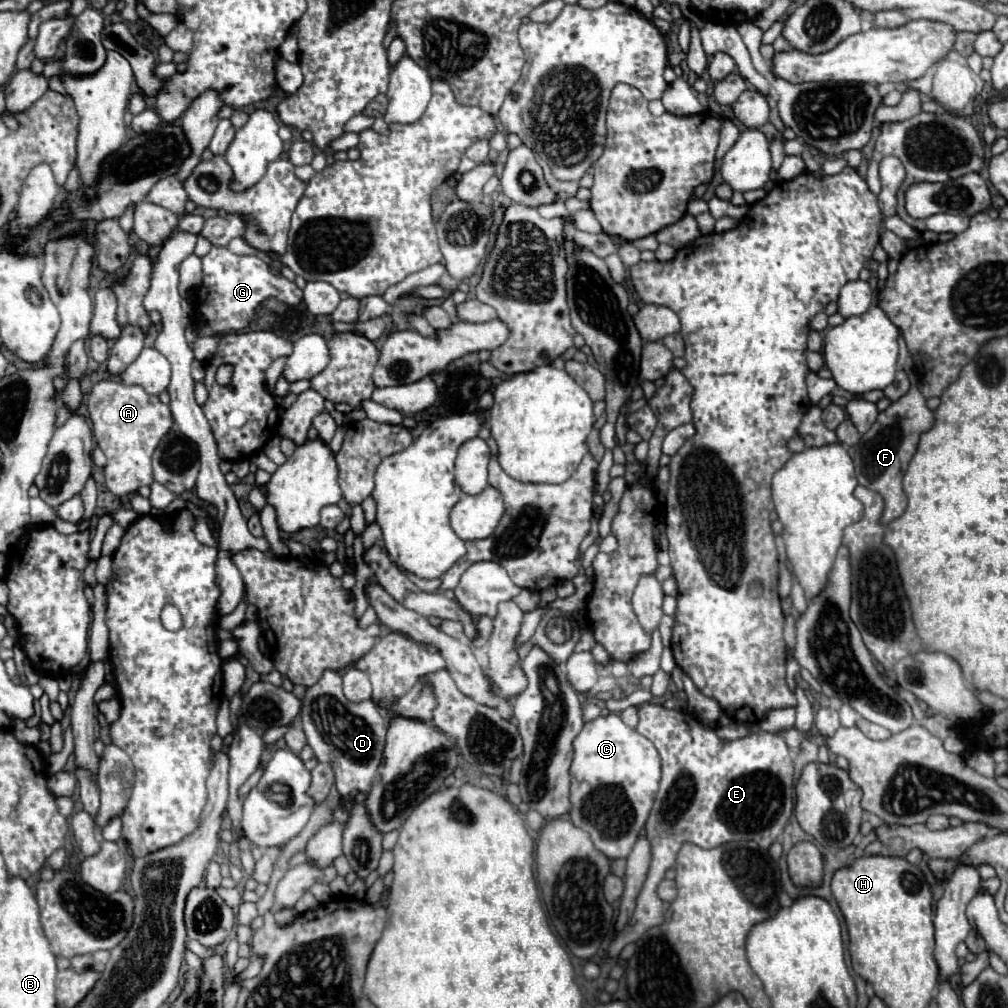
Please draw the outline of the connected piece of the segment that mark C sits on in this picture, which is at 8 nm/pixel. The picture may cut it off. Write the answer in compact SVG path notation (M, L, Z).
M607 714L585 722L583 730L573 740L573 750L569 820L585 830L595 850L609 860L627 858L649 818L659 788L659 752L635 728L625 726L619 714Z

